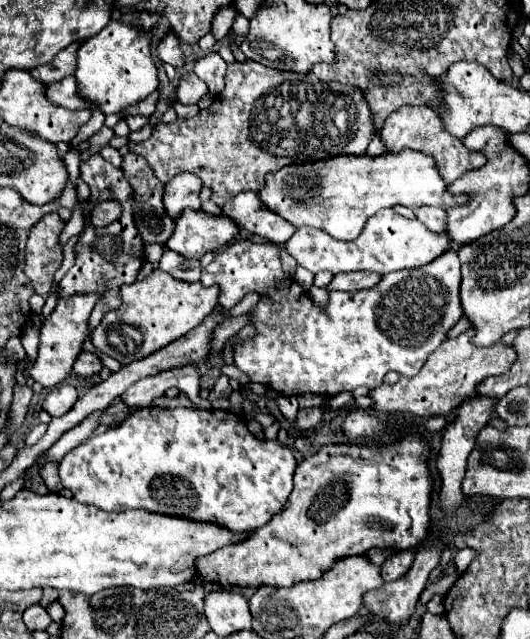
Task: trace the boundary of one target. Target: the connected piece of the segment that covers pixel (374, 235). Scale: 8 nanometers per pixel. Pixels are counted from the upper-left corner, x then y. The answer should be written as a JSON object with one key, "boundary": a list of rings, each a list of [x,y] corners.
{"boundary":[[[383,209],[367,221],[367,227],[363,227],[361,235],[353,241],[337,241],[331,239],[331,235],[327,235],[325,231],[306,226],[295,231],[295,235],[285,243],[285,249],[301,267],[309,269],[311,273],[375,271],[377,275],[385,275],[391,271],[415,269],[431,263],[449,249],[449,239],[445,235],[429,231],[417,219],[407,219],[393,209]]]}

